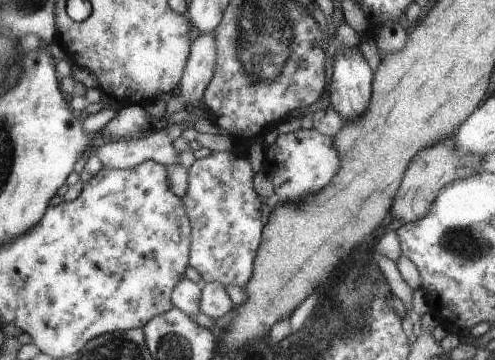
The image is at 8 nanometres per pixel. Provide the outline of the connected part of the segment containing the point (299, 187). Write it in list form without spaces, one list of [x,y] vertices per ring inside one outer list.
[[[300,128],[292,133],[278,135],[273,145],[264,146],[262,170],[273,178],[273,196],[279,201],[295,201],[305,193],[321,189],[337,171],[337,153],[333,149],[333,139],[312,128]]]

